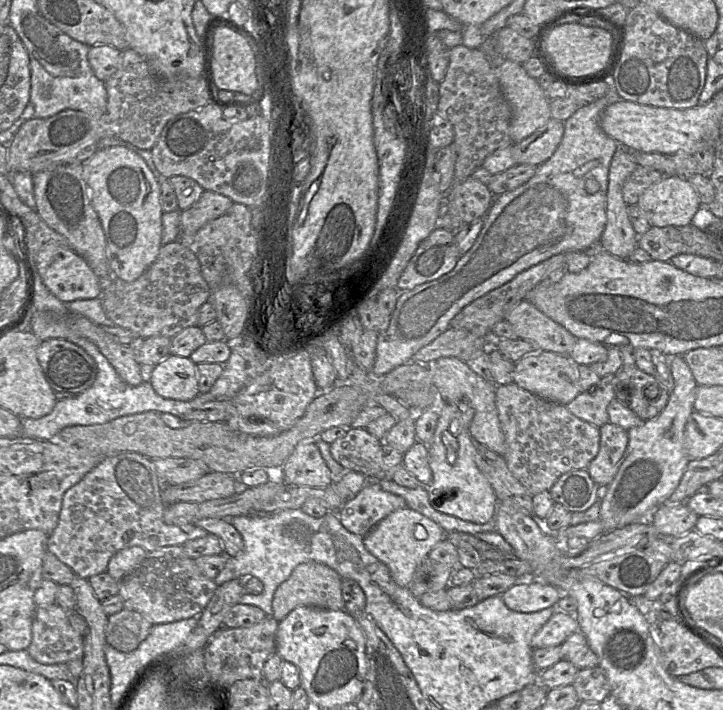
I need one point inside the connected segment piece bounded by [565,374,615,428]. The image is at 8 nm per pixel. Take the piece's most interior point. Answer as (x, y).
(591, 406)

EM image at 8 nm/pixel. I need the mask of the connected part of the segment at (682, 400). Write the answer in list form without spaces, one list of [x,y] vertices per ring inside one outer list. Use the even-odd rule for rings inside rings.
[[[683,355],[670,357],[674,389],[663,411],[628,430],[628,446],[621,465],[601,501],[599,521],[605,532],[648,520],[654,510],[668,501],[678,487],[690,461],[684,448],[684,430],[694,411],[697,382]]]

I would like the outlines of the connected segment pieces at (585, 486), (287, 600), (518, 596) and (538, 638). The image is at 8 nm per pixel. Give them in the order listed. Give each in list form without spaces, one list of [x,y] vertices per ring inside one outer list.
[[[587,468],[577,469],[560,476],[549,492],[555,503],[576,513],[586,511],[597,501],[598,486],[601,485],[592,480]]]
[[[309,561],[298,565],[289,578],[276,589],[272,607],[273,617],[282,621],[292,610],[298,606],[312,606],[330,610],[345,610],[342,596],[342,578],[325,564]]]
[[[516,584],[502,594],[505,605],[520,613],[538,612],[554,606],[562,592],[551,584]]]
[[[556,610],[543,627],[533,636],[533,649],[560,646],[571,634],[579,630],[574,616]]]

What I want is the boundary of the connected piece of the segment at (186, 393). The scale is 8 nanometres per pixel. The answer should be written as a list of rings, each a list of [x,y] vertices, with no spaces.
[[[169,355],[155,366],[151,384],[166,399],[190,401],[200,394],[197,365],[189,357]]]

